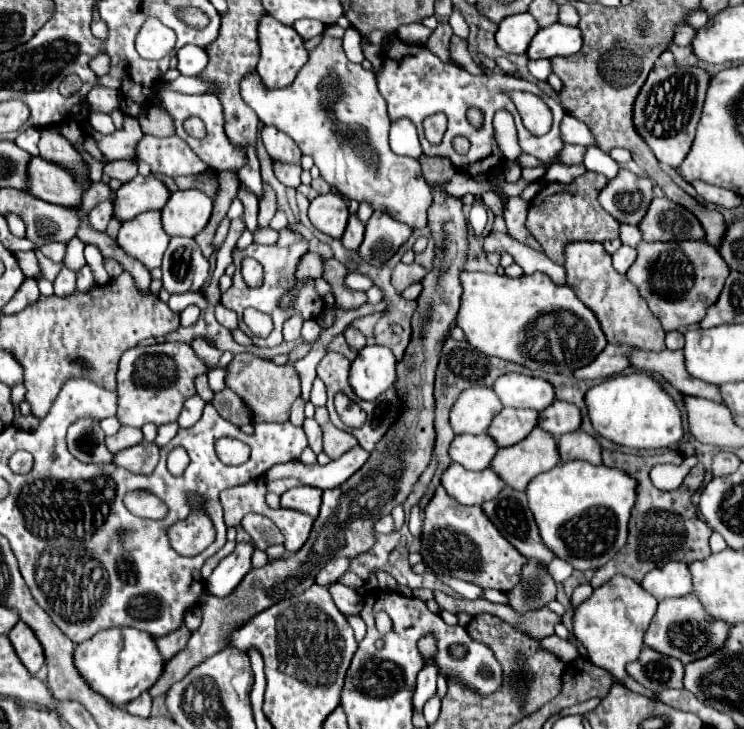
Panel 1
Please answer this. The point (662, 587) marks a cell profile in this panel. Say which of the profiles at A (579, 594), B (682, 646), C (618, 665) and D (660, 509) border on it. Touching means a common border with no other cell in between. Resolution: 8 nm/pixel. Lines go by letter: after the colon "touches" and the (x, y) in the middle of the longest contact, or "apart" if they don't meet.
A: apart
B: touches (675, 597)
C: touches (649, 592)
D: touches (662, 565)

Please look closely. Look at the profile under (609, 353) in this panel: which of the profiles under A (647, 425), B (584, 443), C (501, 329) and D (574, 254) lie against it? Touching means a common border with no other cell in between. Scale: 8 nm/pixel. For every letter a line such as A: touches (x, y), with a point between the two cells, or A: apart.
A: touches (609, 376)
B: apart
C: touches (591, 360)
D: touches (621, 344)

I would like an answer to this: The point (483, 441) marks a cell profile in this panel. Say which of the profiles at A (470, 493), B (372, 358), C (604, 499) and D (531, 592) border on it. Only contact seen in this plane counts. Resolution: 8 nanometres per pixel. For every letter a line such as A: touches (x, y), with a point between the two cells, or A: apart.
A: touches (468, 469)
B: apart
C: apart
D: apart

